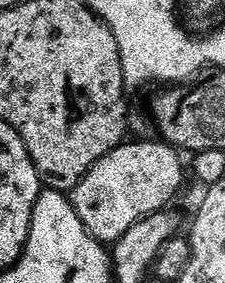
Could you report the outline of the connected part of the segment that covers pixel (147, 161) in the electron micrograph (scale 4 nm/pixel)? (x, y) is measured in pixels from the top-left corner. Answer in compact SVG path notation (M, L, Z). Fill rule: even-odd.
M130 139L108 151L72 190L74 210L90 236L103 243L113 243L133 224L165 210L169 206L166 204L182 189L182 161L178 157L181 157L179 150L161 139Z

